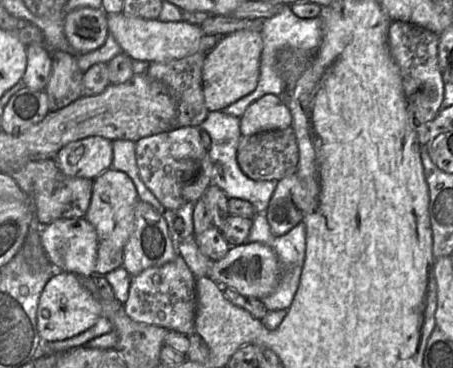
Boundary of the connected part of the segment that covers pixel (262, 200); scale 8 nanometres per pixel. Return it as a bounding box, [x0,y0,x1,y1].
[200,110,278,214]

